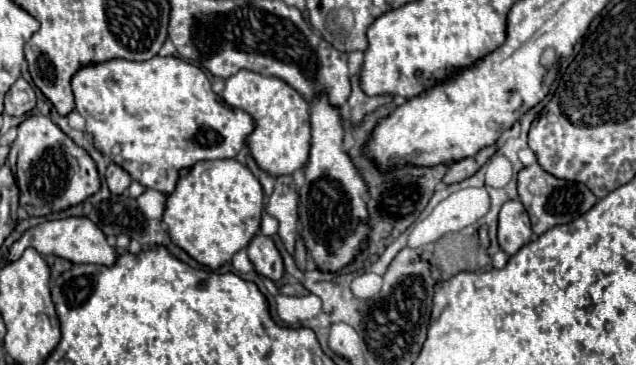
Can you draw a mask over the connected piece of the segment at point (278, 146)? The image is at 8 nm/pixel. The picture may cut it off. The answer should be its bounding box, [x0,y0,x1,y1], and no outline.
[222,71,310,177]

